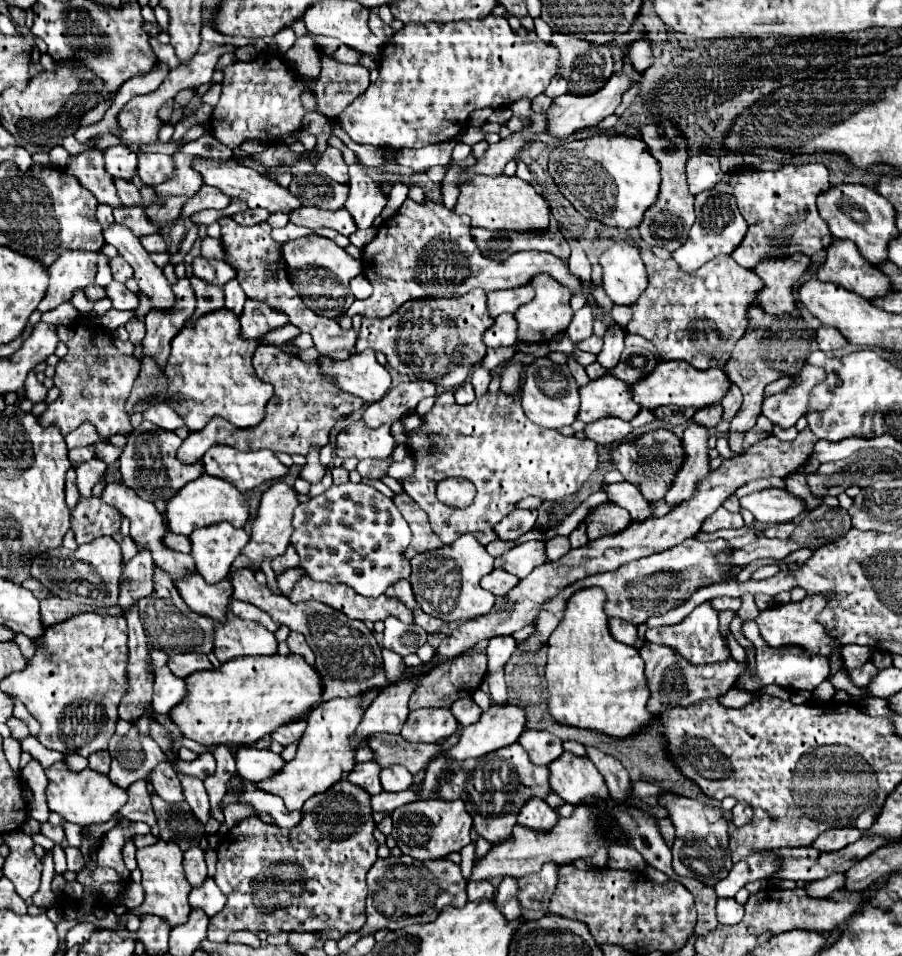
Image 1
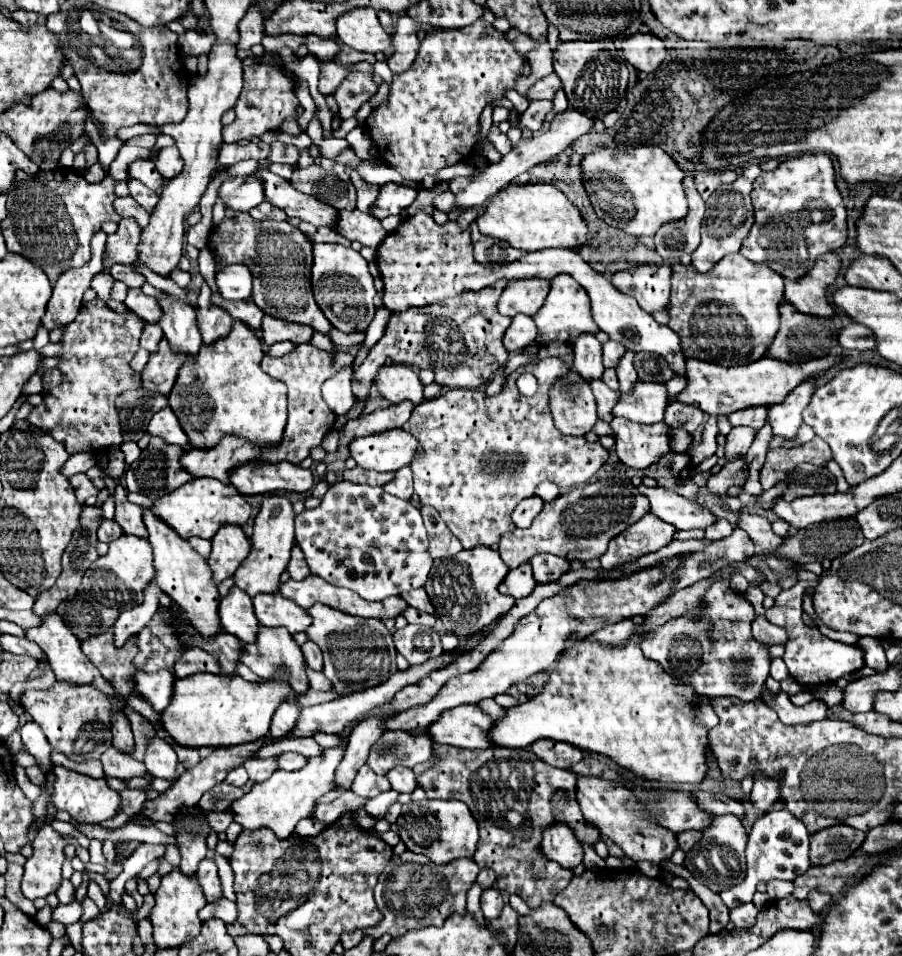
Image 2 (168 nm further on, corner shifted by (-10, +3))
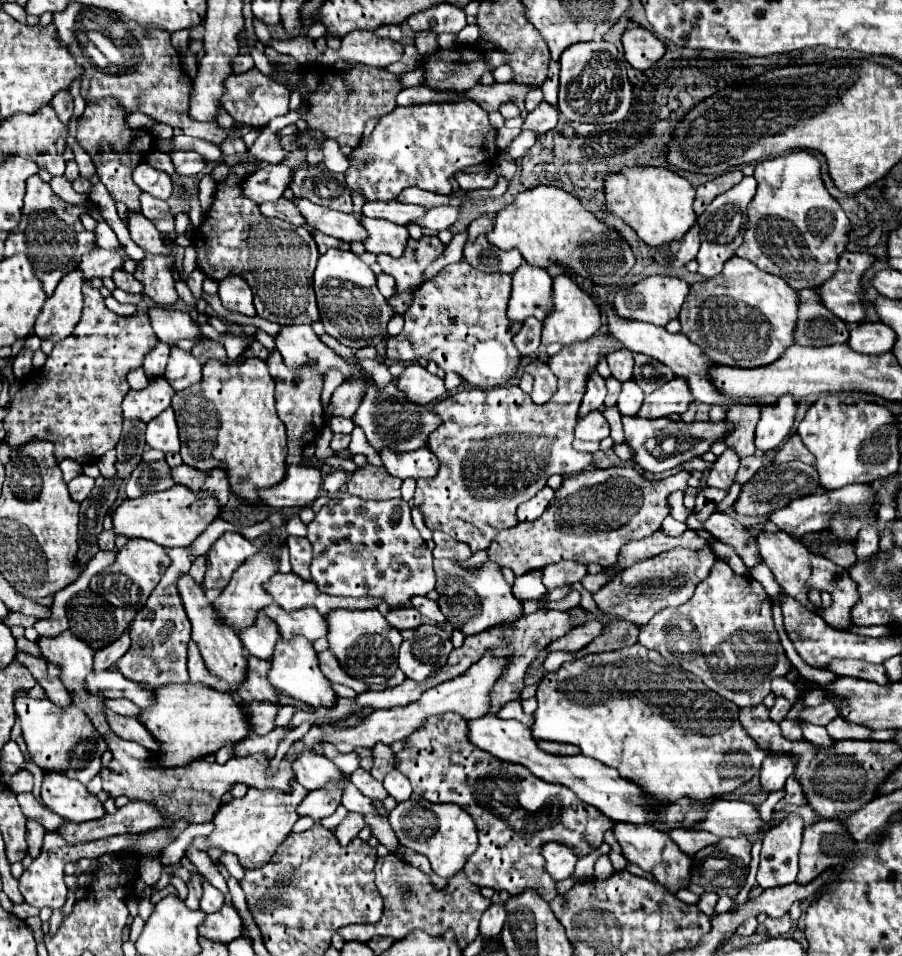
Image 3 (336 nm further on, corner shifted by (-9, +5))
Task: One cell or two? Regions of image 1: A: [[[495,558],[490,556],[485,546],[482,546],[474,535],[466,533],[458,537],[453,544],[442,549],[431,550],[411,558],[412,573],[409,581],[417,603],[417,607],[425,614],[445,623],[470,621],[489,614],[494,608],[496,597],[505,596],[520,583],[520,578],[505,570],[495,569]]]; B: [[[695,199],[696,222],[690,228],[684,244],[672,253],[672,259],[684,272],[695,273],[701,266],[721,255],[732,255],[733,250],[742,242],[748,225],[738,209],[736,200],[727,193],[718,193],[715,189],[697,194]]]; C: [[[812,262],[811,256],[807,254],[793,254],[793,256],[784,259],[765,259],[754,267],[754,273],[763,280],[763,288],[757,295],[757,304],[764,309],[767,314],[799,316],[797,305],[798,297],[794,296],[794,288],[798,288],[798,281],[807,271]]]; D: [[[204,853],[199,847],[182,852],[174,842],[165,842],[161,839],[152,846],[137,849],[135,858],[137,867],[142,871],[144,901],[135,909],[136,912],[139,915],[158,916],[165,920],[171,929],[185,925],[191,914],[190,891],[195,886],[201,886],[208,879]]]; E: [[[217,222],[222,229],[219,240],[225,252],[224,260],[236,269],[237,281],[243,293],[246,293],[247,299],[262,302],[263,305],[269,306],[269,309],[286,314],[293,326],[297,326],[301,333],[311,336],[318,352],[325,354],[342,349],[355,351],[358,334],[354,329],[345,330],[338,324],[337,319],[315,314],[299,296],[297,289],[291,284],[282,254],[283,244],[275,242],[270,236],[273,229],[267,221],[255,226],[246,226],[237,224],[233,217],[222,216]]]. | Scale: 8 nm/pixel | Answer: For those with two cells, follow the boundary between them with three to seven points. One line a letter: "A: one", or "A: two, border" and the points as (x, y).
A: two, border (494, 569), (480, 580), (480, 584), (496, 596)
B: one
C: one
D: two, border (183, 852), (182, 866), (184, 875), (193, 886)
E: one

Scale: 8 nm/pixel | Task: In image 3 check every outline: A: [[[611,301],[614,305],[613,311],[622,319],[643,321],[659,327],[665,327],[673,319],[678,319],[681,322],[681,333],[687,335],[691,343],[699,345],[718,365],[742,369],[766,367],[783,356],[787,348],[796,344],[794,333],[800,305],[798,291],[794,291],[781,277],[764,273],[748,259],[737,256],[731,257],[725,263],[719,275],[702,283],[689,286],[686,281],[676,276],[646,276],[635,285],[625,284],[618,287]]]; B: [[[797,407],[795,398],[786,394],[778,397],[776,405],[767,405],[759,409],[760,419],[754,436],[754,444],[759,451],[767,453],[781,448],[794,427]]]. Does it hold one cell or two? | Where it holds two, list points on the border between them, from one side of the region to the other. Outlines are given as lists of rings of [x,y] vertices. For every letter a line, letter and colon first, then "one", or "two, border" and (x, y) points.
A: two, border (690, 286), (688, 294), (679, 310), (678, 318)
B: one

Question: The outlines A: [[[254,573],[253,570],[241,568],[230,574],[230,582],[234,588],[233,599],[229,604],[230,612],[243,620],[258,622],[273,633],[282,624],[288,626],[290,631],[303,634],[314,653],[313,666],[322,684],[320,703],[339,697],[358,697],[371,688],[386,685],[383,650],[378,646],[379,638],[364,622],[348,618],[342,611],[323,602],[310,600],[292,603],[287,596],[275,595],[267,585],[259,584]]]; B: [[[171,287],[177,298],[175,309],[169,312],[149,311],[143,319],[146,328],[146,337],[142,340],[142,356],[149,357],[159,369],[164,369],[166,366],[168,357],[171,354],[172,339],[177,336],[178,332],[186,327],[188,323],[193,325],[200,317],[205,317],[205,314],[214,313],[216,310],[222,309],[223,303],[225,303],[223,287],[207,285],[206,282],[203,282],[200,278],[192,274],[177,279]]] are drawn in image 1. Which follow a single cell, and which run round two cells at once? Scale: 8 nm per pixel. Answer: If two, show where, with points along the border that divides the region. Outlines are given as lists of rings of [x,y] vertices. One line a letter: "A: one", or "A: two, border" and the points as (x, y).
A: two, border (233, 599), (252, 603), (259, 609), (263, 609), (275, 622), (280, 624)
B: two, border (189, 276), (190, 289), (195, 298), (195, 305), (192, 315), (188, 320), (189, 322)

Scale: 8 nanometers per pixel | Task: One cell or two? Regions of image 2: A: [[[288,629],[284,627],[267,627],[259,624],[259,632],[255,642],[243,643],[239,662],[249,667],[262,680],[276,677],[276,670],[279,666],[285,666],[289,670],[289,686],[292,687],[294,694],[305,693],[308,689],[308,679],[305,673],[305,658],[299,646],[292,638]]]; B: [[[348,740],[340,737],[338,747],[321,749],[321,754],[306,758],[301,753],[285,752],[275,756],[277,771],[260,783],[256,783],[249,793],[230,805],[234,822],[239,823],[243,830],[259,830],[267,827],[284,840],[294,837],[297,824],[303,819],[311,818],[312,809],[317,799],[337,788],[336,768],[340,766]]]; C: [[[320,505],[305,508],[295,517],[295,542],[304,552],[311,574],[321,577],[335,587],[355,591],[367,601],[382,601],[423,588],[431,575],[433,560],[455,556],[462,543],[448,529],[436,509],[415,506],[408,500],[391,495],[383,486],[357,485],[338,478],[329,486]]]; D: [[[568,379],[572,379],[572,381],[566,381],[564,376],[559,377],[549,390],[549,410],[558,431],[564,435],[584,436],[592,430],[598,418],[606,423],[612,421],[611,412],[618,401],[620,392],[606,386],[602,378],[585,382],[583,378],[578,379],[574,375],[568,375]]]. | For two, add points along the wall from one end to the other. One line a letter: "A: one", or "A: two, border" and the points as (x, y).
A: one
B: two, border (307, 758), (306, 762), (299, 768), (288, 771), (277, 770)
C: two, border (419, 506), (428, 540), (427, 550), (433, 559)
D: two, border (589, 382), (588, 384), (592, 391), (596, 403), (596, 412), (599, 417)

